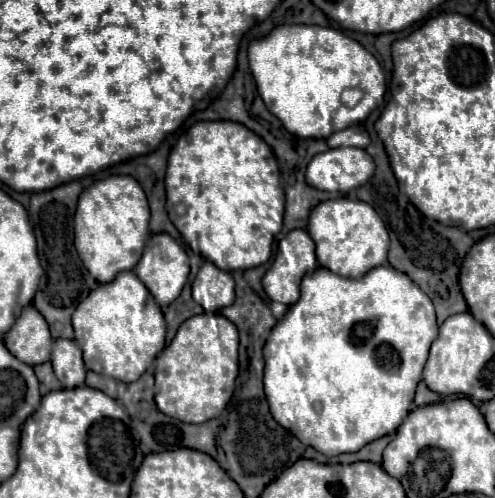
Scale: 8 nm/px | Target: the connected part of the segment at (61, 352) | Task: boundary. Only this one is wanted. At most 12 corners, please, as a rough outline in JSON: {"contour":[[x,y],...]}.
{"contour":[[54,340],[50,362],[64,388],[84,384],[86,366],[74,340]]}

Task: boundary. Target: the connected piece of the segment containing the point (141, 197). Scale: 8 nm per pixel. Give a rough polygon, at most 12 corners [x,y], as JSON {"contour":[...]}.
{"contour":[[132,176],[82,192],[74,244],[108,284],[138,264],[146,194]]}

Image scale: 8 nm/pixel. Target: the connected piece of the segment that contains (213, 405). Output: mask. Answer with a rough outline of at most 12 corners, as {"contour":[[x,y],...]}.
{"contour":[[188,318],[156,358],[170,418],[220,416],[238,376],[238,330]]}

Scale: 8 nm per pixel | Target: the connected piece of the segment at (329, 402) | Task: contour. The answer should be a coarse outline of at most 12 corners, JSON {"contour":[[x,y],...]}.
{"contour":[[390,264],[318,268],[264,346],[280,426],[324,456],[408,416],[438,336]]}

